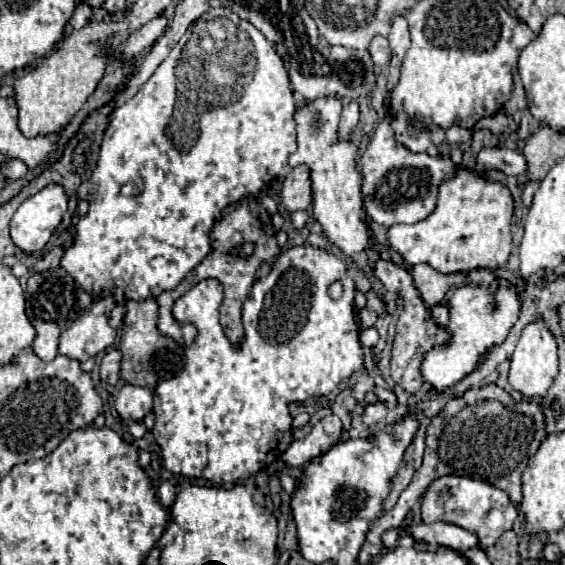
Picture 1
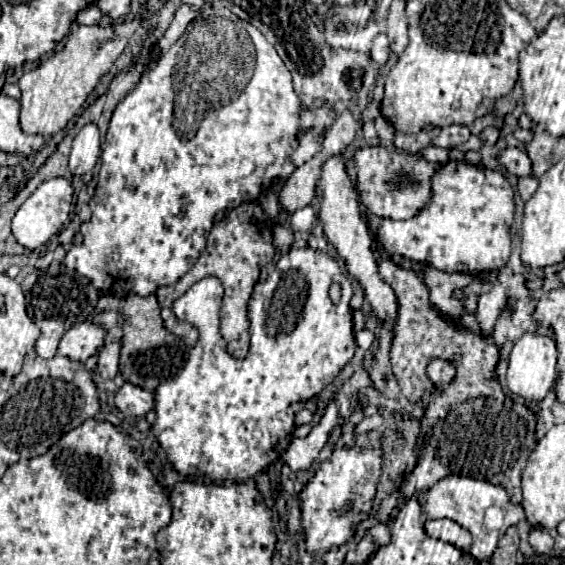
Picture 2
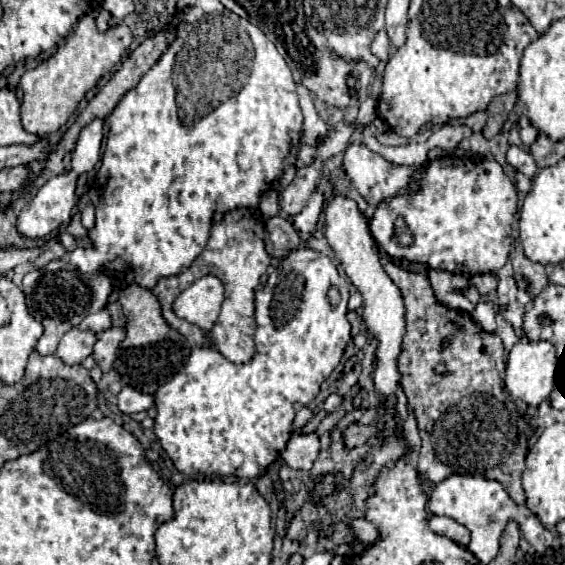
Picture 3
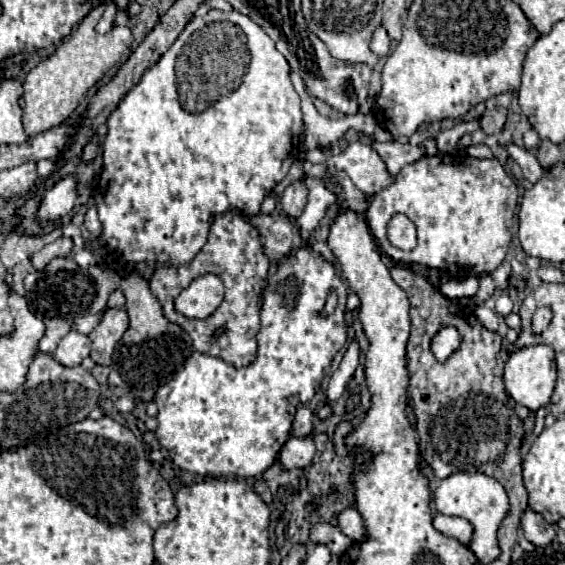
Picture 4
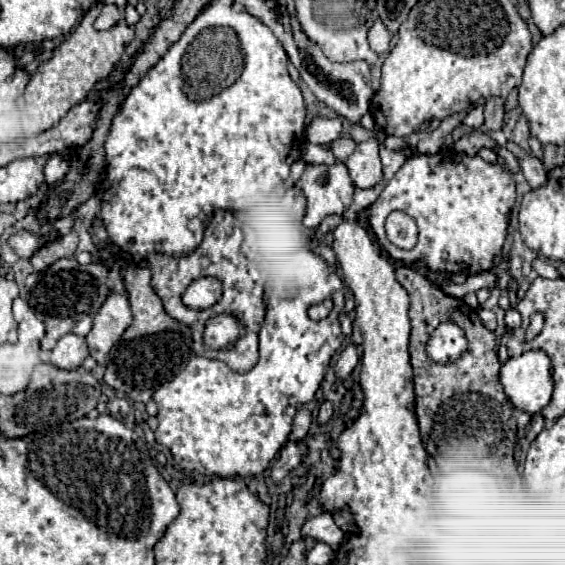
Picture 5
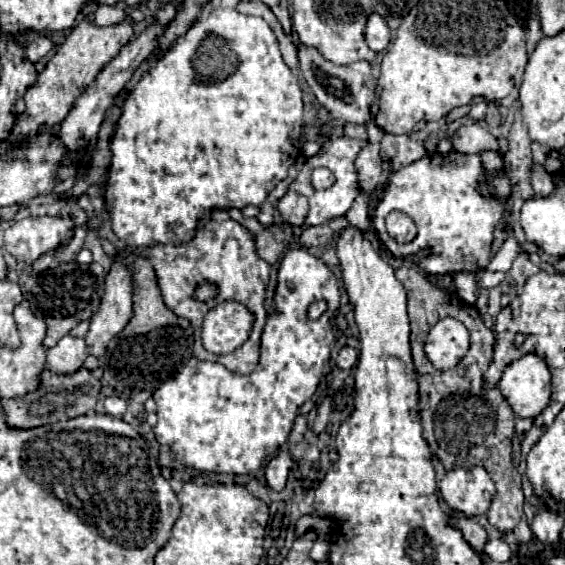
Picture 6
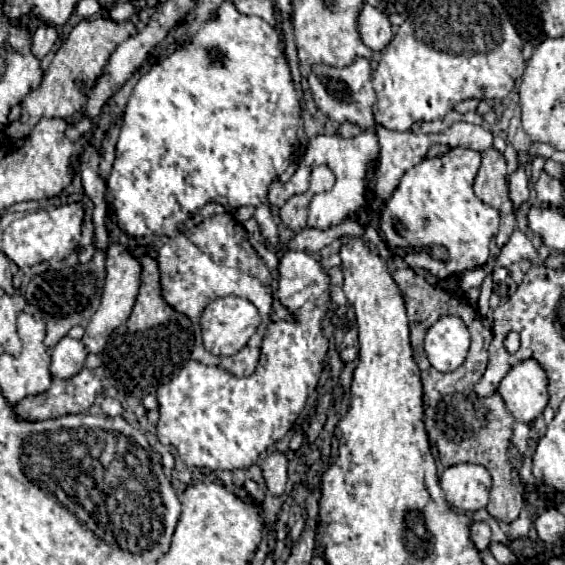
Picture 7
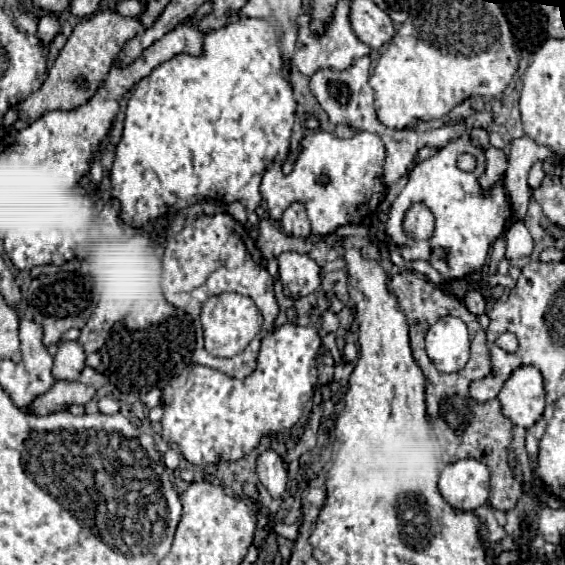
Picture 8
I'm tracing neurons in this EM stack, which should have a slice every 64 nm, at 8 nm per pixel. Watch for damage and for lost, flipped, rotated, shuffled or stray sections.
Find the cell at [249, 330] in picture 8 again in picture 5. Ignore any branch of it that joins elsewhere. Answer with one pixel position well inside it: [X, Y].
[220, 333]

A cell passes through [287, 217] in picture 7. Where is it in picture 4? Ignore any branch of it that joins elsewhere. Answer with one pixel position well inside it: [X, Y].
[294, 201]

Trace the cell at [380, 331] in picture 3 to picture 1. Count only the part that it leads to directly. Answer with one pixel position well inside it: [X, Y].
[336, 178]

